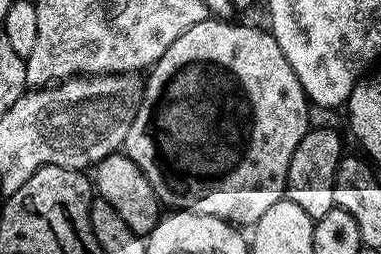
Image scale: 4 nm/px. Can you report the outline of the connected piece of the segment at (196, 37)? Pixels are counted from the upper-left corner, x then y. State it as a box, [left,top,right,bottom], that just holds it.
[123,19,309,227]

